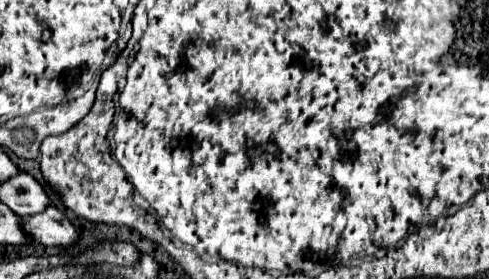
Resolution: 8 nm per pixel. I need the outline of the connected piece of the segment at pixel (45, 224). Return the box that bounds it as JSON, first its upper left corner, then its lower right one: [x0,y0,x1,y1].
[23,206,79,250]

